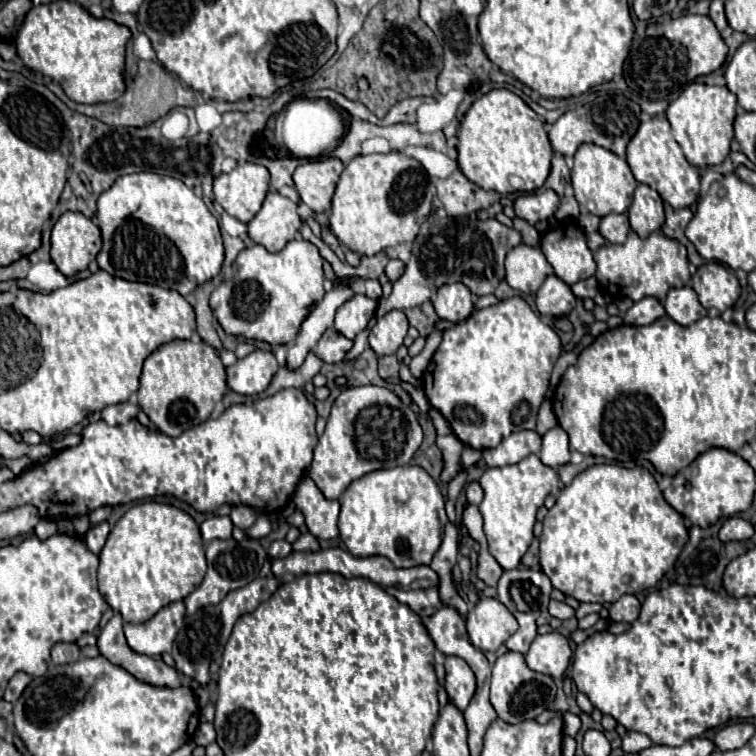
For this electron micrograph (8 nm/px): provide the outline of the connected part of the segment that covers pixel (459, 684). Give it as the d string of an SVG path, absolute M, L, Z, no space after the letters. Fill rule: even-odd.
M447 656L445 660L445 692L449 702L465 712L475 694L475 674L463 658Z

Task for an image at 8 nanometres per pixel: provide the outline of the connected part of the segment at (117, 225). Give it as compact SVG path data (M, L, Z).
M139 172L117 178L115 184L97 200L97 226L103 234L103 248L97 254L97 264L111 276L173 288L187 296L195 286L215 278L221 272L225 248L217 218L209 212L203 198L199 198L177 178L159 176L153 172Z

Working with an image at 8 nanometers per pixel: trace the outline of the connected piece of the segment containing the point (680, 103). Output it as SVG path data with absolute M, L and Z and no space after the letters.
M689 84L677 100L673 100L667 108L667 120L671 124L671 134L677 144L683 148L683 154L689 164L717 166L729 154L729 144L733 140L733 120L735 120L737 98L727 88L721 86L705 86L705 84Z

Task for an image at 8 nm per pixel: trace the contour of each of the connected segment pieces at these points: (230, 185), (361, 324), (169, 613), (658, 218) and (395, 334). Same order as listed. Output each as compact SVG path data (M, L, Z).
M243 162L237 164L229 174L221 174L215 178L213 194L229 216L247 224L261 210L267 186L267 168Z
M355 292L355 298L347 300L335 316L335 330L347 338L355 338L373 318L377 302L367 298L363 292Z
M173 602L169 606L163 606L163 610L159 610L151 620L143 624L125 624L123 632L129 648L145 656L159 656L169 652L177 630L183 624L183 616L183 602Z
M639 184L633 196L633 204L629 208L629 222L631 228L641 236L647 238L649 234L661 230L665 222L665 212L663 212L663 200L647 184Z
M391 310L375 322L369 334L369 346L377 356L389 356L399 350L407 336L407 316L403 310Z

